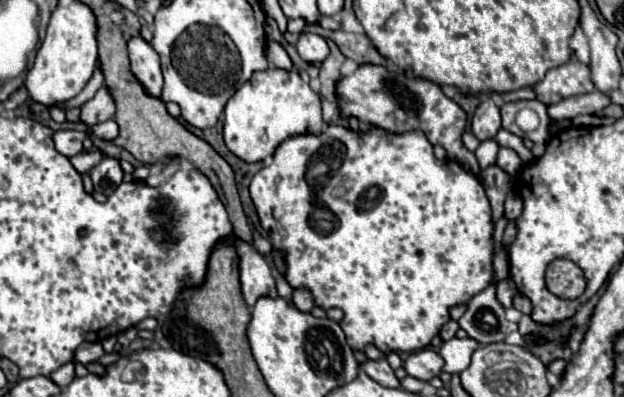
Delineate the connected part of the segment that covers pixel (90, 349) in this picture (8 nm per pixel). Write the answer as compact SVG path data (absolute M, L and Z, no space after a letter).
M84 343L84 345L80 345L80 347L76 349L76 359L74 359L74 363L86 365L86 363L90 363L90 361L98 361L102 355L104 355L104 349L102 349L100 343Z

